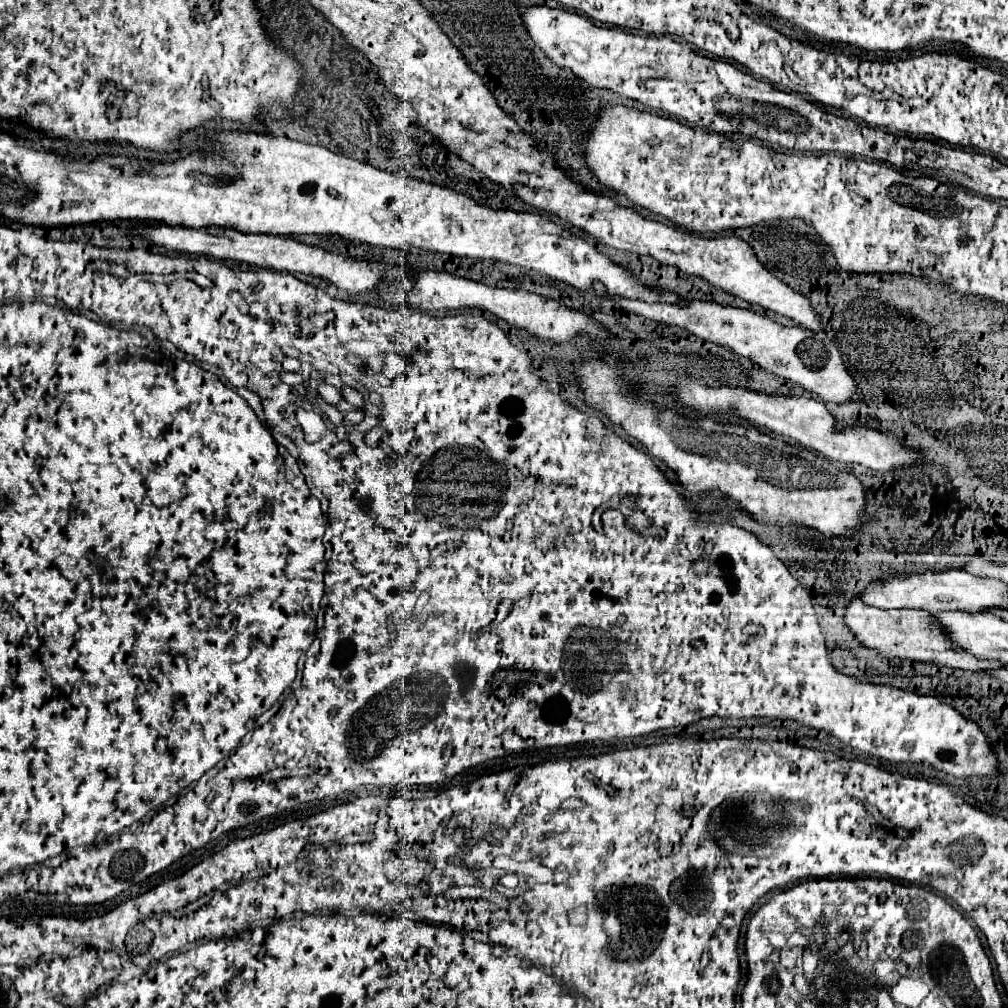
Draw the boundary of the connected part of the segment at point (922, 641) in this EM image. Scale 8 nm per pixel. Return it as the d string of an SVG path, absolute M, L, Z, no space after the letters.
M854 598L846 606L846 616L844 622L848 628L858 636L860 642L864 642L868 648L874 648L882 654L894 654L894 656L904 656L912 658L918 662L934 662L950 668L962 668L962 670L998 670L1002 664L998 660L982 660L978 656L970 656L962 652L962 648L954 648L942 632L938 632L938 624L932 624L930 612L924 610L882 610L864 604L860 598Z

